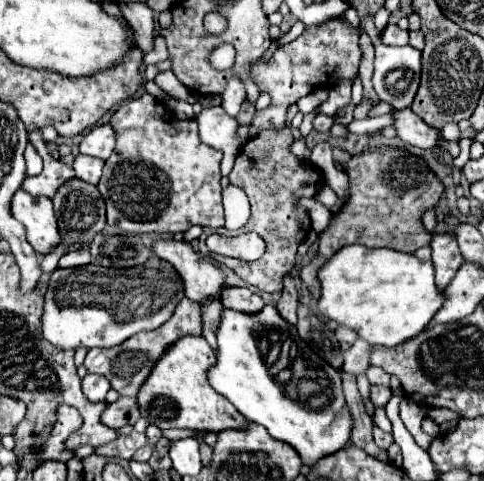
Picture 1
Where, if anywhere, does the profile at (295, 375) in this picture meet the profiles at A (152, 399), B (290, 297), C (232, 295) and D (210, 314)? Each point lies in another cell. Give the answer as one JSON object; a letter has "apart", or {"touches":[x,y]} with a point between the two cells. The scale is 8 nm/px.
{"A":{"touches":[223,395]},"B":{"touches":[282,317]},"C":{"touches":[244,313]},"D":{"touches":[217,329]}}

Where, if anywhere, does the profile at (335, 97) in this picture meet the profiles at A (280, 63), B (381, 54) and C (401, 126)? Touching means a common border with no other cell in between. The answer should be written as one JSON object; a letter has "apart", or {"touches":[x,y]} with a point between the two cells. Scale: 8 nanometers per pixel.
{"A":{"touches":[340,81]},"B":"apart","C":"apart"}

